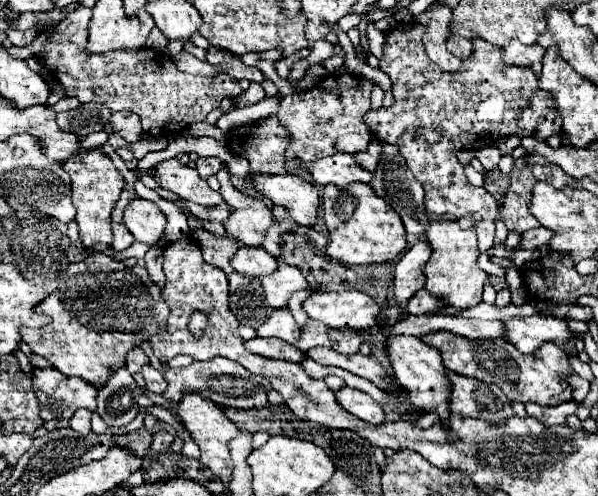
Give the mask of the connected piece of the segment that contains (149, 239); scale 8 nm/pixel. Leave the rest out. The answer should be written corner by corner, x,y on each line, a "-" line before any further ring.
133,199
125,209
125,225
133,237
141,243
153,245
163,237
167,217
157,209
155,203
147,199

